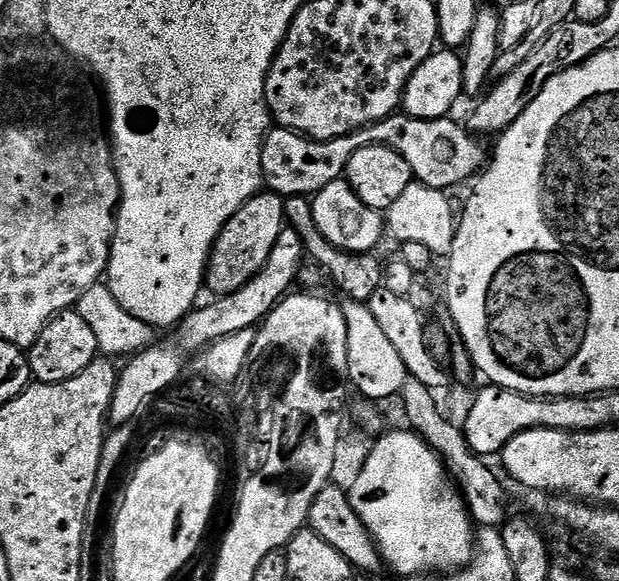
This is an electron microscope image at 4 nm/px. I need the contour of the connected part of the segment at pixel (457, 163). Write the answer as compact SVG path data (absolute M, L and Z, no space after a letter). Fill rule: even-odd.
M398 112L375 124L365 126L354 134L339 136L326 142L306 138L295 130L270 129L265 135L263 148L264 185L284 199L309 198L320 193L332 181L341 180L351 156L355 156L359 148L386 146L399 152L399 156L403 156L403 160L411 164L411 172L416 181L422 182L427 188L452 191L452 186L467 181L469 177L472 179L486 165L487 150L477 143L480 141L462 123L461 127L451 119L449 116L411 118L404 112Z

